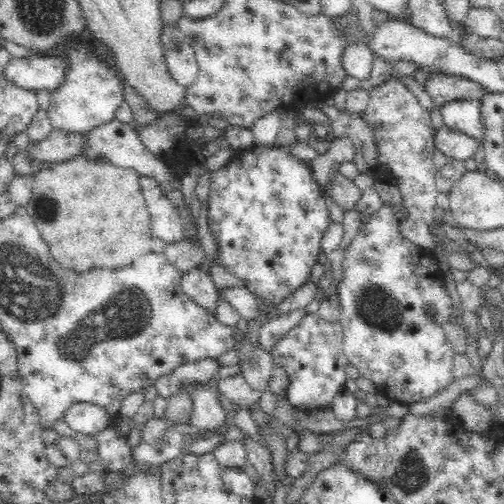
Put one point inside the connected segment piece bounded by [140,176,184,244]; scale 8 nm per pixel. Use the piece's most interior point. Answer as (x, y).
(166, 224)

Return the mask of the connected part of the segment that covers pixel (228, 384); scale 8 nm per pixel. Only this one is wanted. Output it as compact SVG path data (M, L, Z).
M241 374L230 375L224 379L217 377L215 381L217 382L217 391L236 404L241 411L246 411L248 406L257 408L262 392L254 391Z

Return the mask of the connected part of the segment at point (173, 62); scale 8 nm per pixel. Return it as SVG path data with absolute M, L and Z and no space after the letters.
M164 24L161 36L162 45L166 46L164 58L170 74L178 84L187 88L196 80L198 74L195 51L183 37L179 26Z

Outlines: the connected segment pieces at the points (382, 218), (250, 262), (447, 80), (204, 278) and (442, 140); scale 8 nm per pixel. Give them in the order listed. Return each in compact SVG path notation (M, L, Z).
M383 204L377 211L375 211L358 231L357 235L351 240L350 244L345 248L344 258L342 260L341 269L343 276L340 278L339 284L333 288L339 297L341 304L339 321L343 326L343 349L348 357L349 363L359 370L359 376L364 377L377 386L379 394L384 394L390 402L397 401L398 403L406 403L408 405L419 401L426 401L427 399L436 396L438 390L447 388L450 382L456 382L452 378L452 365L455 352L451 348L450 343L445 337L445 332L442 330L442 322L445 319L452 318L452 309L450 309L451 296L445 288L444 278L440 276L440 267L436 262L433 251L421 249L416 244L408 239L402 239L401 231L399 230L399 221L396 217L396 210L392 205Z
M254 144L248 149L233 151L231 159L210 174L207 198L207 224L219 236L219 259L225 270L245 281L260 301L277 306L310 280L310 270L320 254L323 234L330 222L324 201L324 188L318 185L307 163L280 146Z
M434 74L429 78L426 86L431 100L440 107L452 101L478 101L490 94L481 84L461 76Z
M196 267L182 274L181 287L191 301L215 316L219 301L219 290L208 272Z
M446 125L435 129L432 143L434 148L438 148L442 154L456 162L465 161L467 158L473 158L475 150L479 144L476 139L454 129L449 129Z

